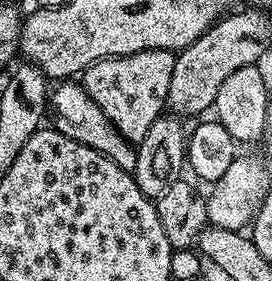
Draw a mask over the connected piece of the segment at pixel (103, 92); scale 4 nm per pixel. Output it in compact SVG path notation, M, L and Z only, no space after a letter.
M146 49L142 53L115 55L112 59L103 59L92 63L84 70L82 86L84 92L106 113L106 117L122 133L129 143L138 145L142 137L154 125L159 115L165 114L170 76L174 73L176 55L162 49Z

